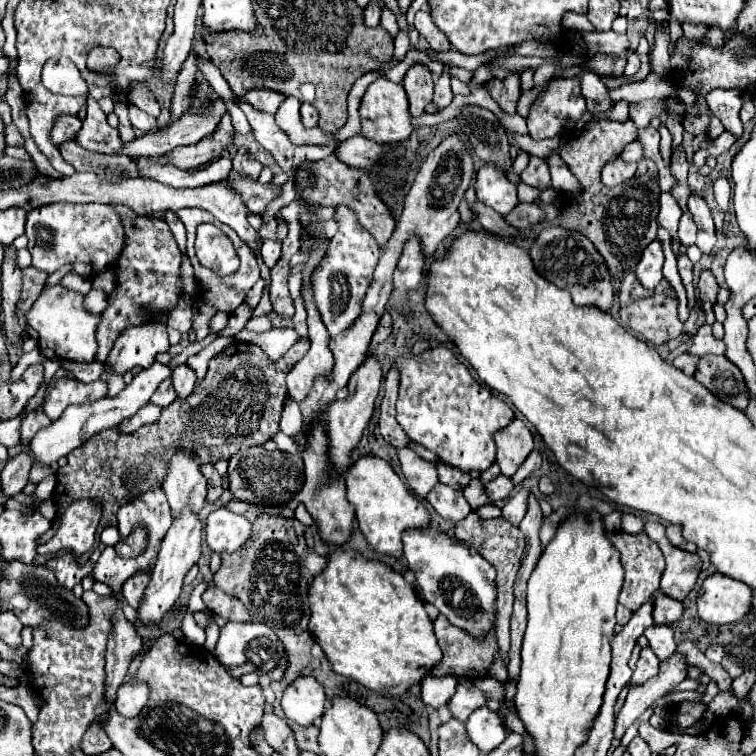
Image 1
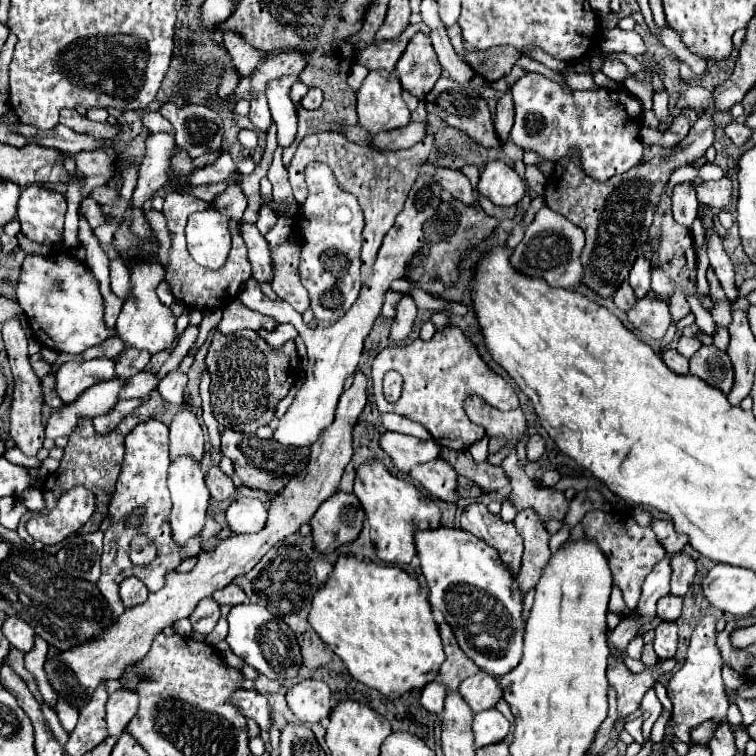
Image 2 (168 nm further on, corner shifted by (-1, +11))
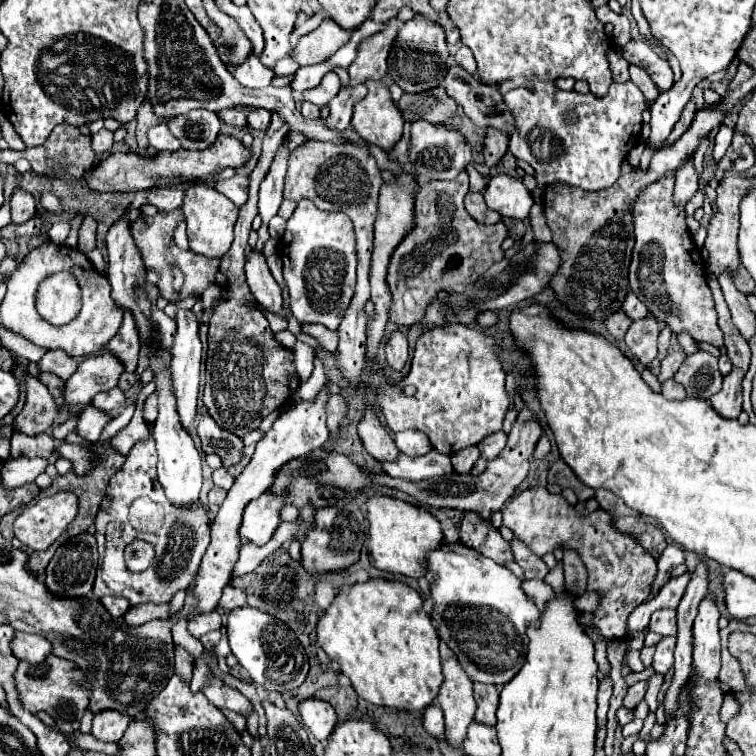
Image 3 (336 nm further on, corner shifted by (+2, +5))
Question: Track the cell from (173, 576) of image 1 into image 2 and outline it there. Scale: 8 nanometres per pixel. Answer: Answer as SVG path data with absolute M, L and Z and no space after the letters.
M179 456L169 464L167 470L167 486L171 492L173 500L173 510L171 510L171 528L177 544L185 544L189 536L197 536L203 526L205 526L205 514L207 514L207 504L209 504L209 490L205 486L205 472L197 460L191 456Z

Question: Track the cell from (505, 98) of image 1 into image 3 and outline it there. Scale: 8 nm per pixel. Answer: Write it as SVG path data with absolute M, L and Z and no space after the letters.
M486 130L484 158L490 168L500 162L500 158L506 154L506 150L508 150L508 134L500 134L500 130Z

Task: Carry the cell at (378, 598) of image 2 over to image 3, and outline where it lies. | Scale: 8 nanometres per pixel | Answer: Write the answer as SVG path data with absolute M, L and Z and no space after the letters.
M370 578L356 582L348 592L338 592L316 624L318 644L340 664L356 694L372 704L400 710L424 710L424 728L436 736L444 732L444 714L432 704L442 684L438 634L422 610L420 594L408 584Z

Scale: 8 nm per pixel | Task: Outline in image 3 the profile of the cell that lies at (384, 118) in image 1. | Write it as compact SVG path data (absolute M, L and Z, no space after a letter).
M384 80L364 82L364 86L368 86L368 94L354 106L352 128L366 142L388 150L400 140L404 118L400 110L396 110Z

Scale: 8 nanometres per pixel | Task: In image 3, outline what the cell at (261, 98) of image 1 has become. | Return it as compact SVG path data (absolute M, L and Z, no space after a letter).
M326 18L316 30L300 36L298 44L290 52L290 58L298 66L310 66L314 62L324 62L334 52L338 52L338 48L342 48L352 38L352 34L354 30L344 30L342 26L336 26L332 18Z

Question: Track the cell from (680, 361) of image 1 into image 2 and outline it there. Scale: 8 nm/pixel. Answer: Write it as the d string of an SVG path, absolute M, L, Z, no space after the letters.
M665 350L661 358L667 364L667 368L675 374L689 374L689 360L683 358L677 350Z

